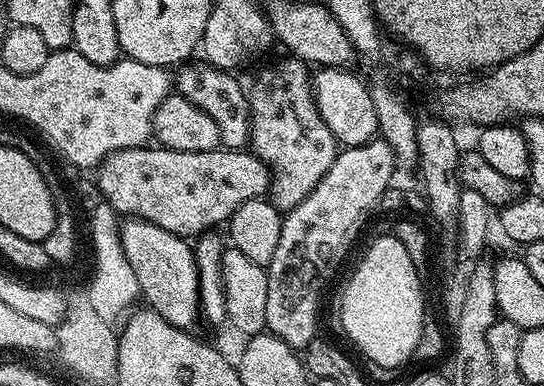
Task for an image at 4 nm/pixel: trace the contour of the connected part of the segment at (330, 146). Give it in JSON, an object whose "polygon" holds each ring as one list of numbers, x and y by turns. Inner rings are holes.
{"polygon":[[286,57,280,63,271,63,255,80,249,83,247,103,251,106,251,137,249,147,253,154,267,166,271,173,269,198,272,205,280,213,291,211,329,173,329,165,333,165,337,154,337,144,333,133,329,133,329,125,321,121,321,113,315,104,313,75,308,64,302,59]]}

